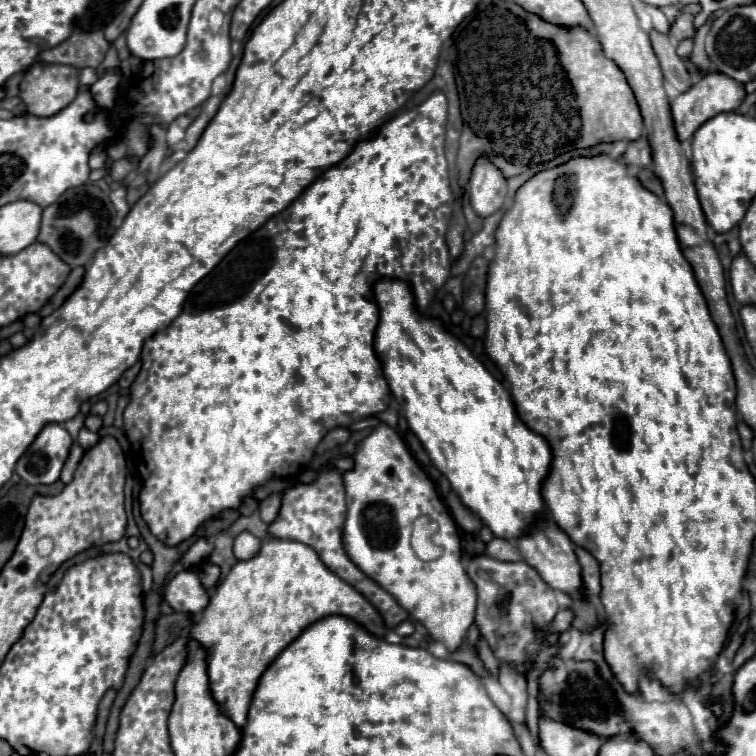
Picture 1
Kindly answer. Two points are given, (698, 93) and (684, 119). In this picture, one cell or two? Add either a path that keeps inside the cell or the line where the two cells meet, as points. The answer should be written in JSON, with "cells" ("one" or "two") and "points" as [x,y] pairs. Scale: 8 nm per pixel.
{"cells":"one","points":[[679,114]]}

